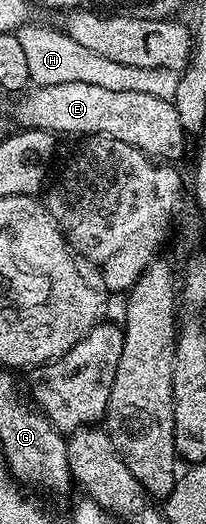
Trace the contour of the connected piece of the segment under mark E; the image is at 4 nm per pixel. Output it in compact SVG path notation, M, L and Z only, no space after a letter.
M67 83L66 85L33 86L19 96L20 104L16 107L16 119L19 126L34 131L50 131L57 136L80 135L91 137L105 135L118 141L126 141L126 145L134 145L139 151L146 152L157 161L176 161L184 155L184 138L186 132L176 112L175 102L159 99L150 93L137 91L119 91L118 89L102 89L100 85L85 83Z

